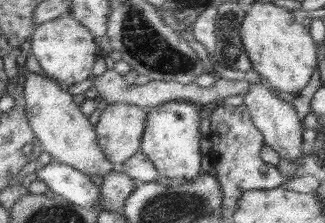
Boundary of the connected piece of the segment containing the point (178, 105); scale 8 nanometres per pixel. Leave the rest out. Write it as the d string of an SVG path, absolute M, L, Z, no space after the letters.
M170 101L147 109L147 126L139 149L154 167L161 179L192 181L202 175L202 150L200 140L201 118L205 115L201 106L184 101Z

